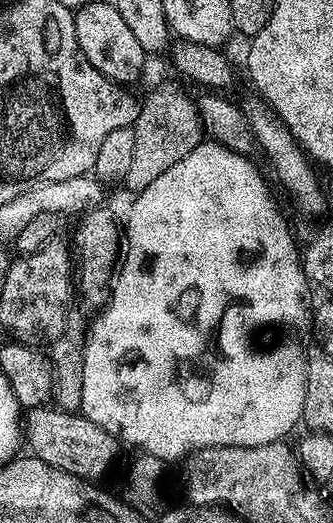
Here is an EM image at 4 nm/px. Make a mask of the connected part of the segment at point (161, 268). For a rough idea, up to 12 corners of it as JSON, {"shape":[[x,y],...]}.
{"shape":[[247,154],[132,199],[80,411],[165,461],[301,422],[302,251]]}

